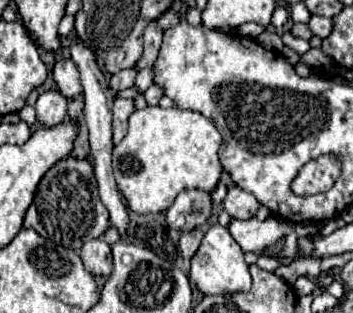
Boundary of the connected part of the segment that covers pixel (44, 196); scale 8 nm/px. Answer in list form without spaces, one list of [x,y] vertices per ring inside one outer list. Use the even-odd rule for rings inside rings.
[[[72,157],[58,161],[42,177],[36,197],[24,217],[24,227],[34,229],[44,239],[74,251],[80,251],[80,247],[86,241],[100,237],[108,227],[108,209],[102,205],[98,197],[98,185],[94,179],[92,163],[88,159],[78,161]]]

